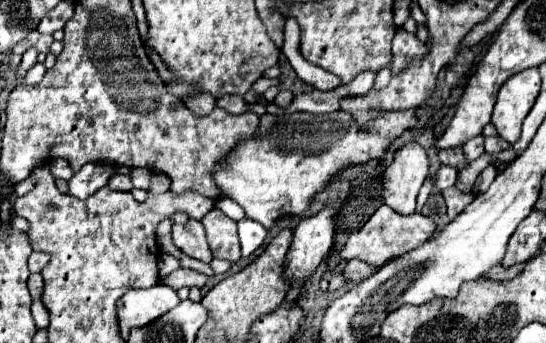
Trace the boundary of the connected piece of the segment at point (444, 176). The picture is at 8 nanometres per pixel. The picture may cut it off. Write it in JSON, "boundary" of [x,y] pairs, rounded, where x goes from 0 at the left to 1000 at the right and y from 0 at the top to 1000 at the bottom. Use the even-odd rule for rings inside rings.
{"boundary":[[[808,481],[808,493],[797,504],[797,516],[800,516],[797,539],[800,539],[808,557],[815,557],[819,545],[830,545],[830,539],[833,539],[833,528],[837,528],[837,499],[833,499],[830,487]]]}

